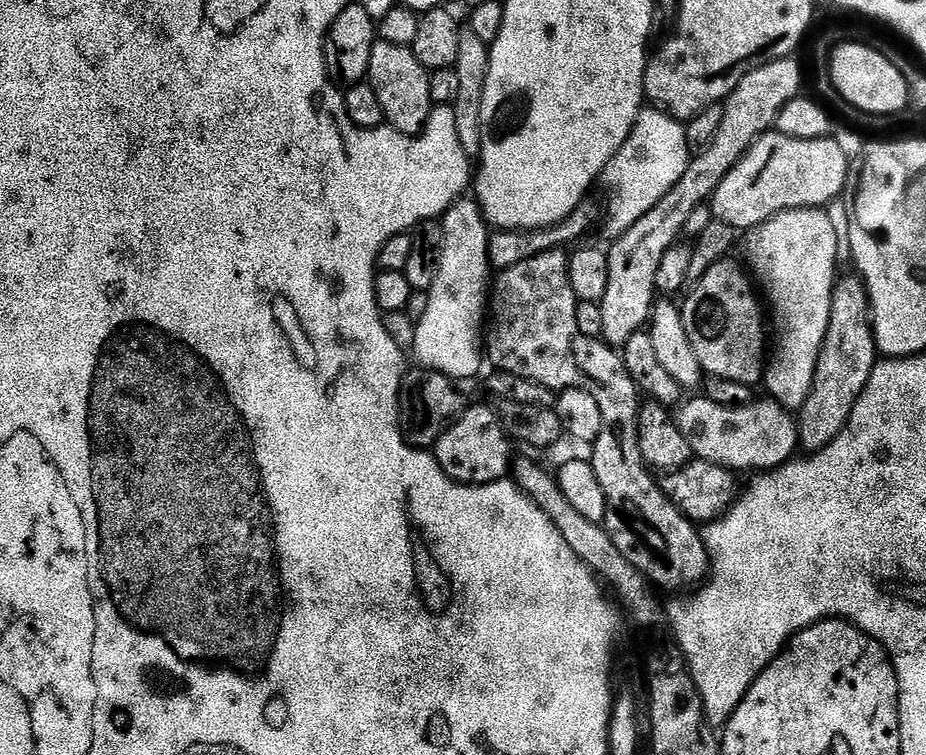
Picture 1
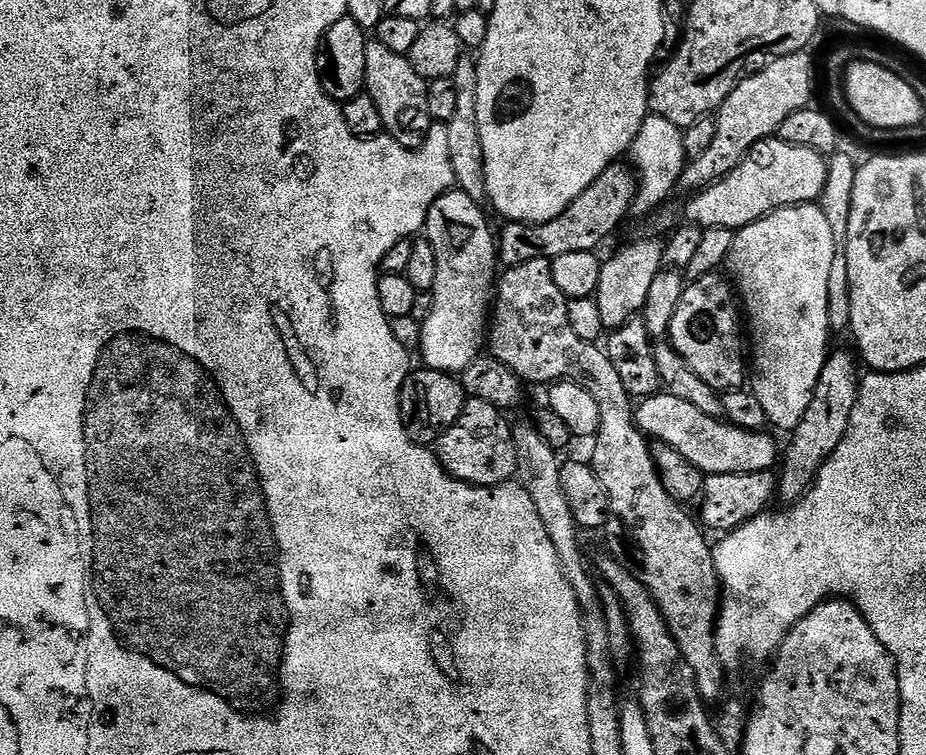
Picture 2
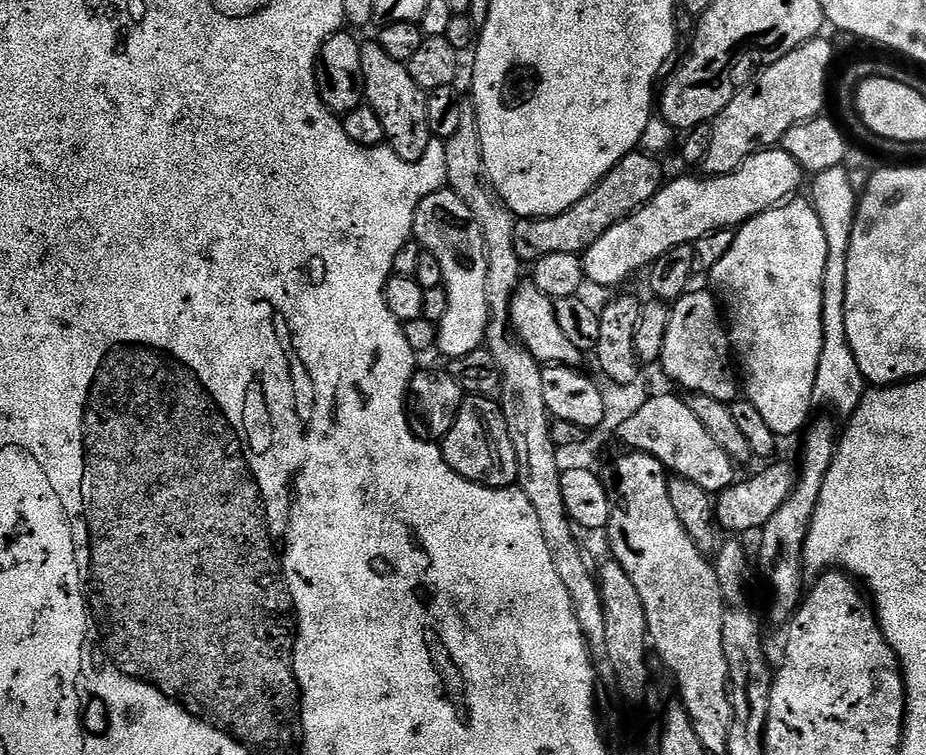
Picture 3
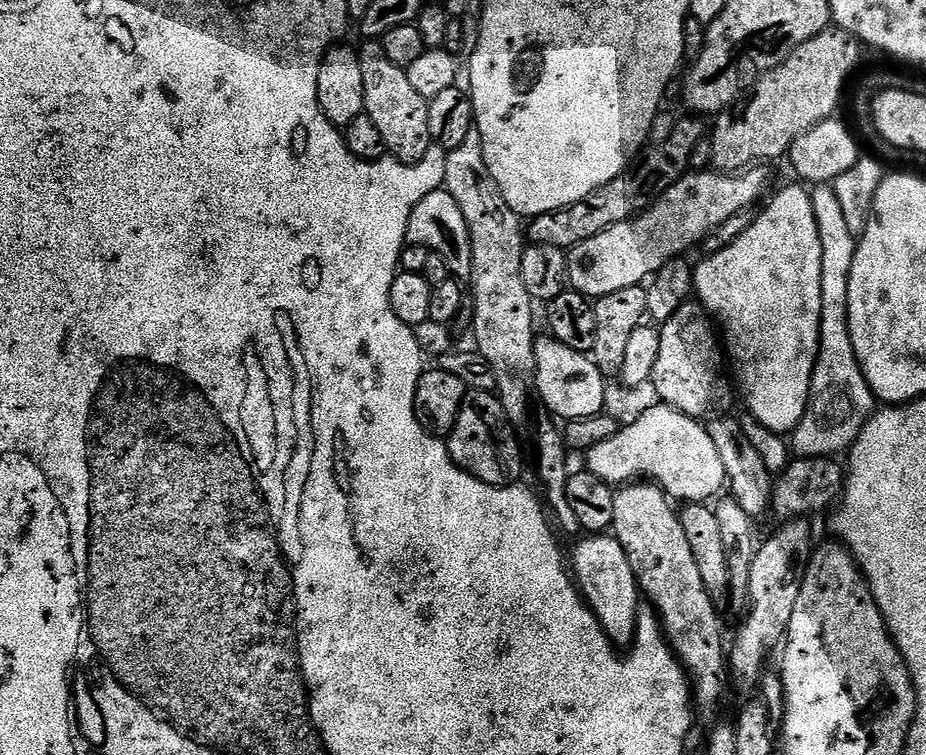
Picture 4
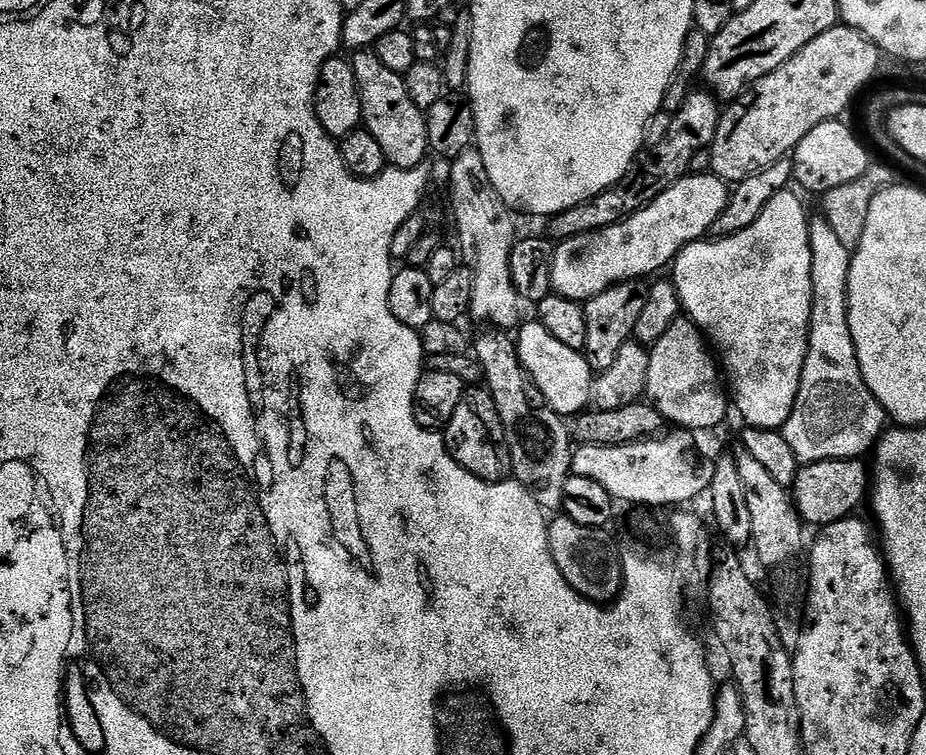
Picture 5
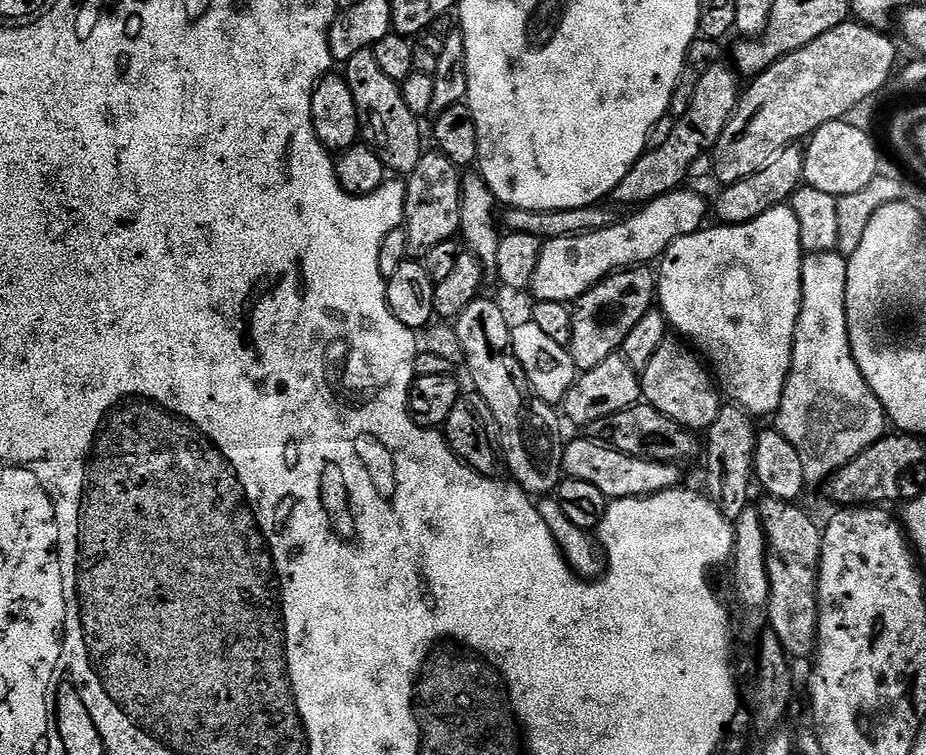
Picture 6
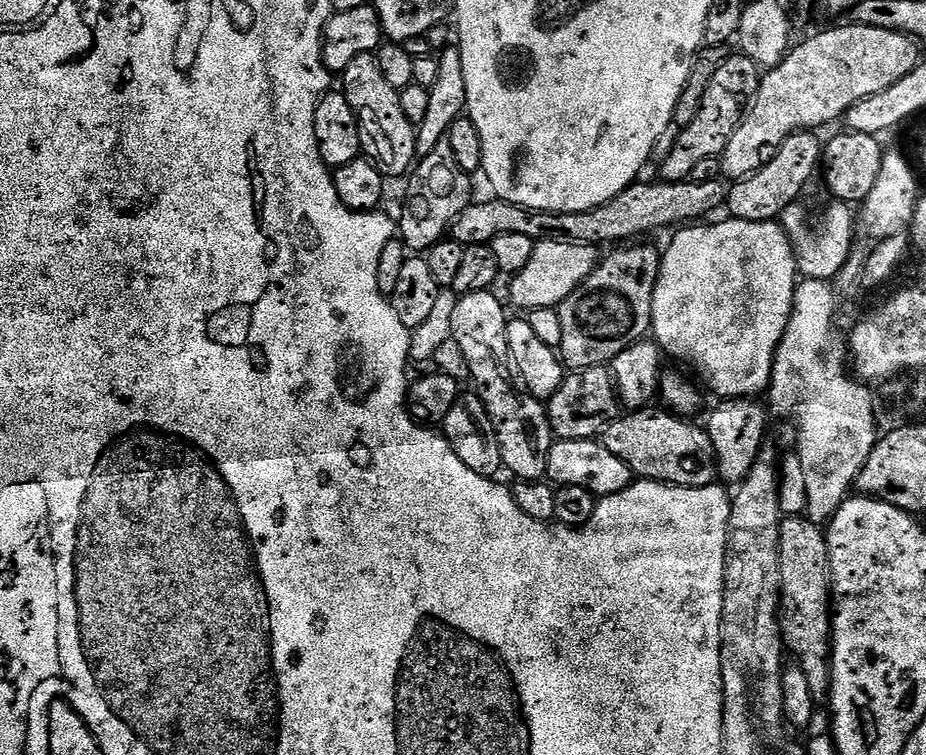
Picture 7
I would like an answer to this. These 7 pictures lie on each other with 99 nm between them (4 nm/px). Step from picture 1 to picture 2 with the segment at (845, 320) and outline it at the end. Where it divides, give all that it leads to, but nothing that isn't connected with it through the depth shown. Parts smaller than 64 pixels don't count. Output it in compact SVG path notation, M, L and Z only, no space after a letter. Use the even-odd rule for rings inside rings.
M851 351L836 352L829 355L828 361L822 366L822 374L818 378L818 386L812 395L810 410L798 422L791 433L792 441L788 449L782 452L782 468L778 476L778 500L781 505L791 506L808 493L808 489L816 482L816 476L822 466L838 450L838 442L846 438L846 426L850 426L850 414L854 414L854 402L858 402L860 380L856 376L858 360Z

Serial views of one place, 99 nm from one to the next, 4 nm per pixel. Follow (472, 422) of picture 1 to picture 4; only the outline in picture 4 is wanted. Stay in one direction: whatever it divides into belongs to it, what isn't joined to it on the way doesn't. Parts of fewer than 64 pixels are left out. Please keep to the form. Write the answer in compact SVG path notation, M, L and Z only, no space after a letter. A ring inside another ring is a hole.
M469 391L465 395L462 406L458 410L458 418L454 422L451 432L446 437L448 453L454 463L464 472L468 472L475 480L489 484L495 488L510 488L524 472L524 456L520 453L520 444L516 441L517 429L512 425L506 413L502 410L499 396L492 392Z

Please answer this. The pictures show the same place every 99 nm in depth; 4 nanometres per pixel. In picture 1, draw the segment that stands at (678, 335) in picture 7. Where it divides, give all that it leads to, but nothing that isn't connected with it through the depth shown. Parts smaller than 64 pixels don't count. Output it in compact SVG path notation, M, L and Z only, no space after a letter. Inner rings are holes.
M791 208L751 229L747 236L747 267L764 283L776 315L776 357L765 367L762 384L781 408L799 410L810 394L818 354L830 326L832 292L838 283L834 226L824 208Z

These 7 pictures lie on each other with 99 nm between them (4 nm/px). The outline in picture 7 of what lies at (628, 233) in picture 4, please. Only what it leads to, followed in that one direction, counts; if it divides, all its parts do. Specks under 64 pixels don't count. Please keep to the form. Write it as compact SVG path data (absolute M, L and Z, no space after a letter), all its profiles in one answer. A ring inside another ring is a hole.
M542 240L536 244L530 262L511 277L512 300L523 310L533 308L556 308L595 270L602 256L597 245L575 244L565 240Z

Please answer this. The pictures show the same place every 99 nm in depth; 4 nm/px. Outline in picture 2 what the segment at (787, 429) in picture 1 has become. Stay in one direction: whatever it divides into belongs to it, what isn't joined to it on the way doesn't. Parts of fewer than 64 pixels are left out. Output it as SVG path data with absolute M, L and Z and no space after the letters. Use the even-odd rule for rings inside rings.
M657 394L641 399L635 409L635 414L636 425L639 426L645 437L666 446L674 446L674 450L678 450L688 462L694 462L694 466L698 466L698 470L702 470L705 476L767 472L777 467L778 448L776 452L776 440L774 437L768 436L769 433L767 431L751 432L745 428L734 426L723 418L702 414L702 410L698 410L695 406L690 406L690 402L682 402L682 398L674 398L667 394Z

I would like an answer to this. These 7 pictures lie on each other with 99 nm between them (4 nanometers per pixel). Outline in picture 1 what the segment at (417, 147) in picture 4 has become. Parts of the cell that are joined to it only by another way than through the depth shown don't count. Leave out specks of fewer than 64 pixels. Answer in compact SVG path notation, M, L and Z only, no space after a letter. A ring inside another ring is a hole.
M377 39L374 50L370 50L370 70L366 80L372 85L374 94L378 94L378 102L382 102L387 127L407 136L420 135L434 105L430 98L429 69L420 65L412 49Z

